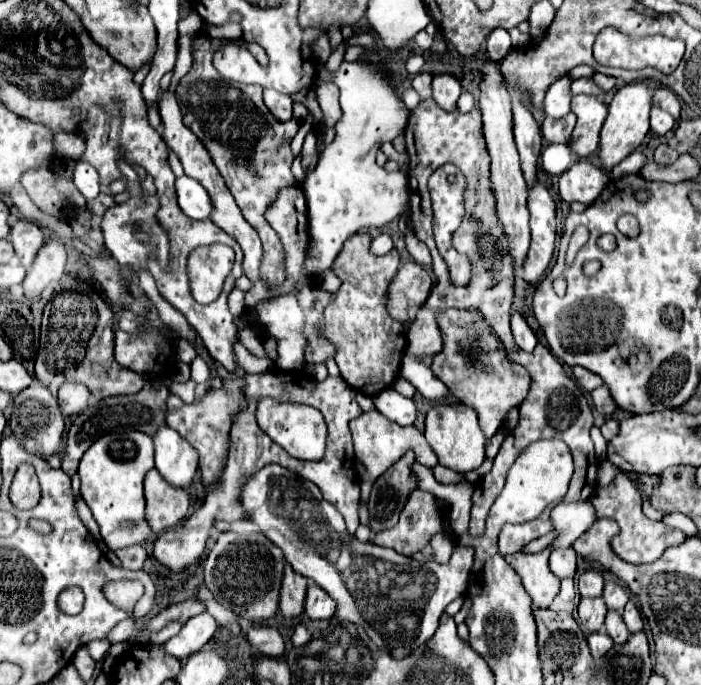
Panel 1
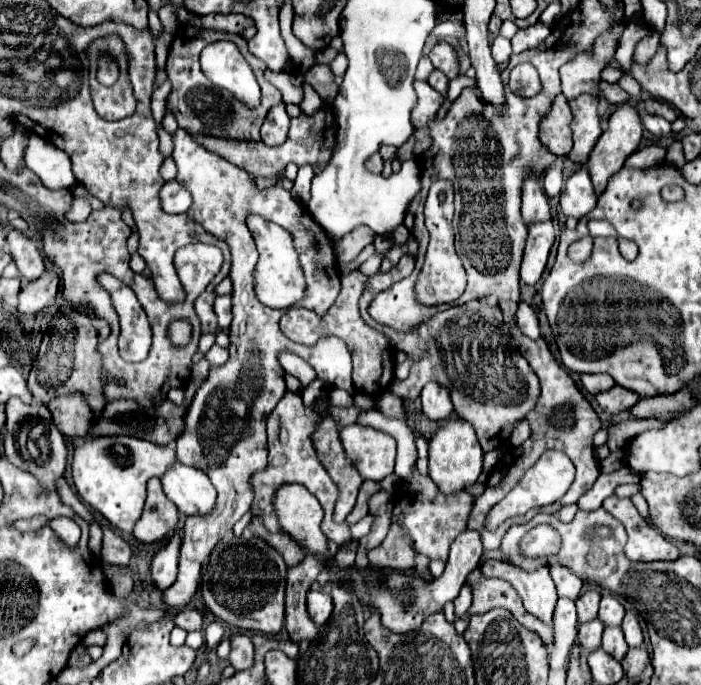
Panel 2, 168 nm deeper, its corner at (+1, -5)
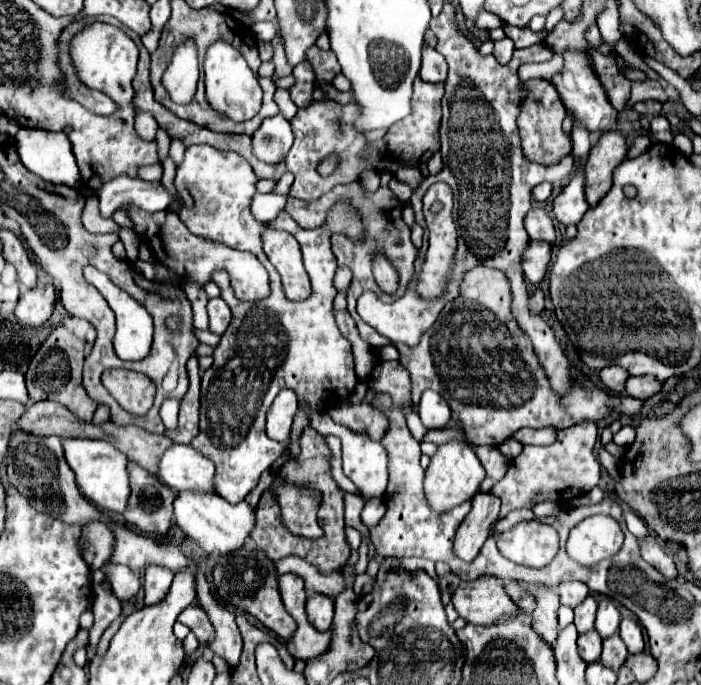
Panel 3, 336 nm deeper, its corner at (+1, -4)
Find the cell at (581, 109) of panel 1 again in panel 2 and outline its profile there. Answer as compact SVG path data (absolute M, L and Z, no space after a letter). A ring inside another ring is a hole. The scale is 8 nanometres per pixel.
M582 94L568 102L572 110L572 134L574 148L568 158L576 164L586 164L596 140L600 138L600 116L598 116L598 100L590 94Z

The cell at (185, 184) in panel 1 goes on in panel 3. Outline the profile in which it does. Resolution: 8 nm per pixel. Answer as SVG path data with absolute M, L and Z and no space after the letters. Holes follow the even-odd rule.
M126 175L106 183L106 187L102 187L96 193L96 197L100 201L102 217L112 217L112 213L116 209L124 207L126 203L142 207L148 213L164 211L172 203L172 195L162 183L152 183L152 181L142 181L142 179L126 179Z

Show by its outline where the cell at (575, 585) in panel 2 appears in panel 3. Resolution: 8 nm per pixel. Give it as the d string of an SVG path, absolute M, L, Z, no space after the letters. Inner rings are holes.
M568 581L568 583L558 585L558 593L560 593L562 605L576 607L576 603L582 603L582 599L586 599L590 595L590 589L582 581Z

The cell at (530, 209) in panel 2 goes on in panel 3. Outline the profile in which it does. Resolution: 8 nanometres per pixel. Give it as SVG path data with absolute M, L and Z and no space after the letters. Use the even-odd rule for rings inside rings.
M536 203L526 219L524 219L524 225L526 225L526 231L532 239L542 239L542 241L548 241L548 243L554 243L554 237L556 237L556 231L554 231L554 223L548 215L548 211L544 209L544 205Z

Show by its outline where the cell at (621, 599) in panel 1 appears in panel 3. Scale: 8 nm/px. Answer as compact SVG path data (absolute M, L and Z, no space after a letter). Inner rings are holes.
M602 599L596 613L596 631L602 637L610 637L612 633L618 631L620 621L622 621L622 615L620 615L620 609L614 605L614 601Z

